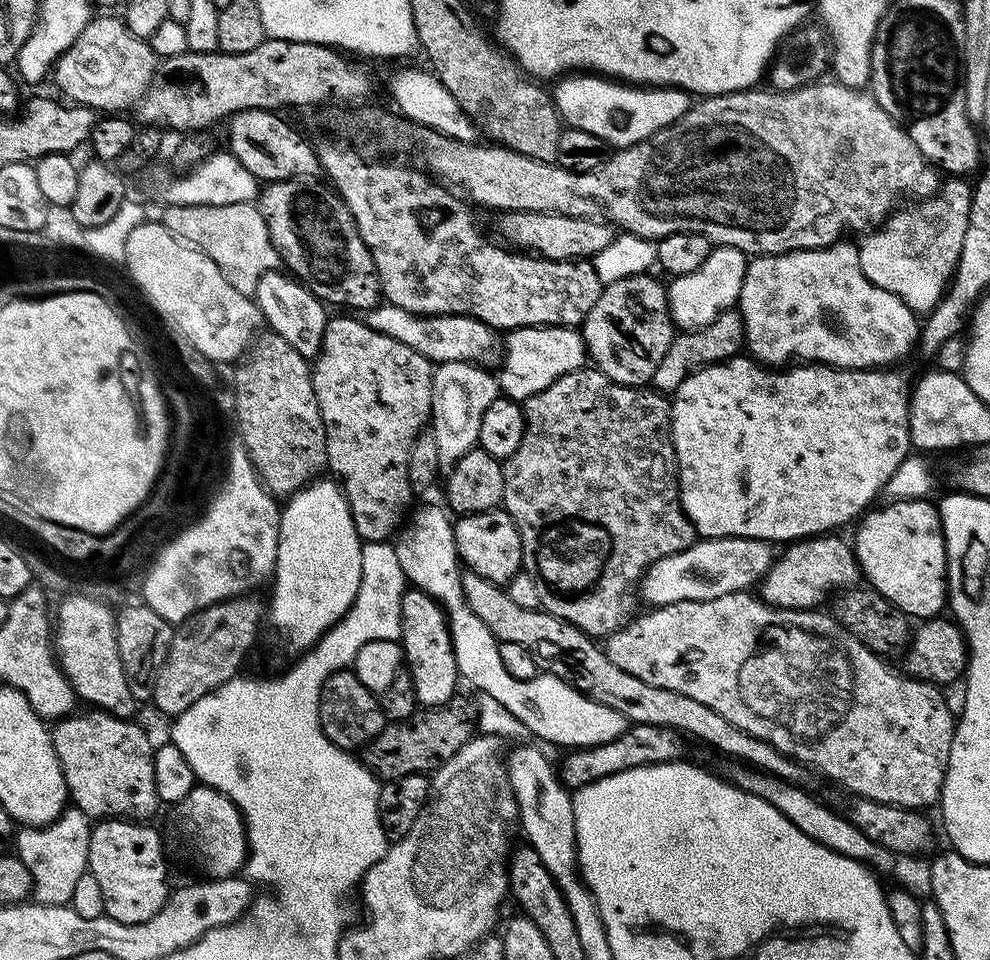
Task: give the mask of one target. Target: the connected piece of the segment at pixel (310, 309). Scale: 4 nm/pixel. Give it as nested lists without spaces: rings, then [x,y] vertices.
[[[280,270],[267,272],[262,274],[262,278],[258,278],[254,299],[257,306],[260,307],[263,323],[271,331],[286,338],[286,342],[290,342],[290,346],[294,346],[294,350],[298,350],[298,354],[309,358],[320,355],[322,338],[326,334],[326,326],[330,319],[330,312],[327,312],[329,309],[326,307],[325,301],[318,299],[299,280]]]

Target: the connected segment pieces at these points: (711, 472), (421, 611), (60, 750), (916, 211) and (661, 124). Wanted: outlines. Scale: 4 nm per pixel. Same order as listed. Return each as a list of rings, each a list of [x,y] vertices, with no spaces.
[[[741,354],[732,357],[731,360],[725,360],[723,364],[709,364],[707,368],[702,368],[690,378],[686,378],[686,382],[678,386],[678,390],[670,400],[672,441],[676,451],[680,505],[684,507],[684,513],[696,527],[697,533],[704,538],[745,536],[751,540],[795,542],[801,538],[831,533],[839,529],[836,528],[839,524],[851,525],[873,503],[871,500],[883,493],[884,483],[892,477],[894,470],[898,470],[900,463],[908,459],[912,448],[908,433],[910,384],[892,371],[896,370],[829,368],[827,364],[811,362],[803,366],[788,366],[783,370],[773,370]]]
[[[409,587],[400,603],[399,643],[402,645],[402,660],[414,682],[418,702],[425,708],[437,708],[457,695],[456,659],[452,653],[452,635],[448,629],[448,617],[433,596],[420,589]]]
[[[99,710],[77,711],[55,721],[51,729],[54,750],[58,754],[58,762],[62,766],[62,774],[66,778],[69,801],[82,814],[88,816],[89,821],[102,820],[130,820],[133,822],[148,822],[153,818],[162,802],[158,798],[158,790],[154,786],[154,749],[143,732],[139,723],[123,720],[111,716],[109,712]]]
[[[948,178],[935,196],[897,207],[883,224],[859,241],[862,274],[882,290],[890,290],[910,310],[927,314],[940,303],[960,262],[962,242],[972,205],[973,185],[964,178]]]
[[[568,74],[555,81],[554,99],[556,111],[567,127],[586,130],[586,134],[598,134],[613,149],[629,148],[646,138],[650,138],[658,130],[678,122],[682,114],[692,107],[694,100],[689,93],[681,92],[679,88],[657,88],[655,86],[633,86],[627,82],[617,82],[599,74]]]

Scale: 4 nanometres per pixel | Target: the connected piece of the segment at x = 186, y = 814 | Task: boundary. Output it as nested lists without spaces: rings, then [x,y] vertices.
[[[197,786],[175,805],[176,832],[184,843],[192,860],[208,878],[237,875],[245,867],[248,854],[248,837],[244,818],[236,809],[236,803],[223,796],[218,790]]]

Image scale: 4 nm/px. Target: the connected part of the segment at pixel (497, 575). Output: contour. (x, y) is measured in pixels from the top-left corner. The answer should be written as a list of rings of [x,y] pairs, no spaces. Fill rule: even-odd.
[[[503,510],[490,512],[469,512],[455,521],[453,536],[456,539],[456,553],[460,555],[461,565],[467,571],[501,586],[507,585],[516,574],[522,571],[524,555],[520,531],[510,514]]]

